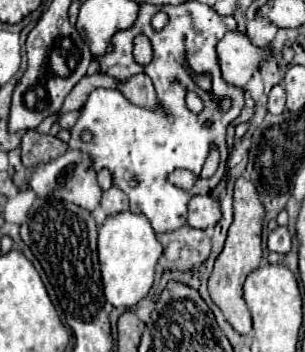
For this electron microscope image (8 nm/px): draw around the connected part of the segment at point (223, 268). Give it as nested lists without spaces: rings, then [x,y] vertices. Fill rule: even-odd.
[[[244,177],[236,179],[236,185],[234,185],[234,221],[228,229],[228,239],[224,243],[224,249],[218,255],[214,269],[208,277],[208,291],[210,291],[212,301],[224,313],[226,321],[240,335],[248,335],[252,331],[252,317],[250,317],[248,307],[244,303],[244,297],[242,297],[242,285],[244,285],[246,275],[250,271],[254,271],[262,259],[262,241],[260,241],[262,219],[264,219],[264,207],[258,199],[256,187],[252,185],[250,179],[244,179]]]

